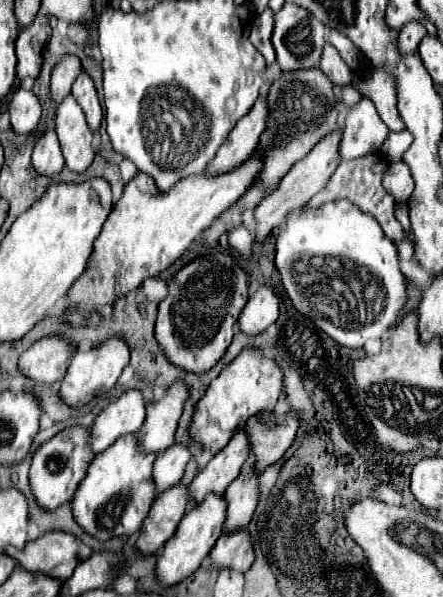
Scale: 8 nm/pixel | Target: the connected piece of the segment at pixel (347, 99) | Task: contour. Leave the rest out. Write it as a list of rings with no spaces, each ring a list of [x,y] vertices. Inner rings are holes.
[[[352,85],[343,86],[341,93],[342,100],[350,106],[354,106],[362,99],[362,95]]]

